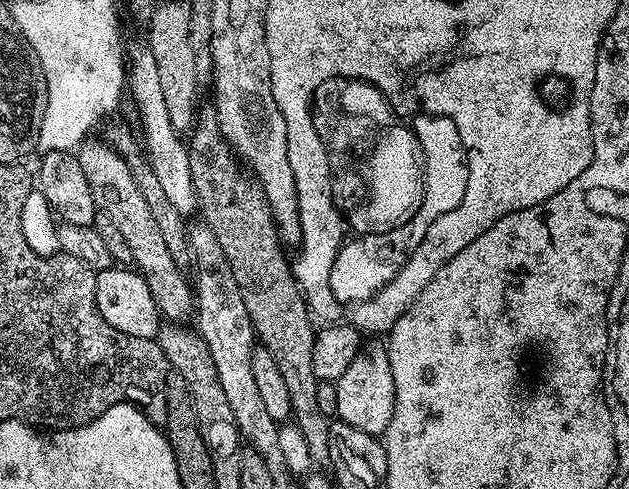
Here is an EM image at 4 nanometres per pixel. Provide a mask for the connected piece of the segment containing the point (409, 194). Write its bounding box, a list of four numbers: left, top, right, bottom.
[352,125,422,241]

